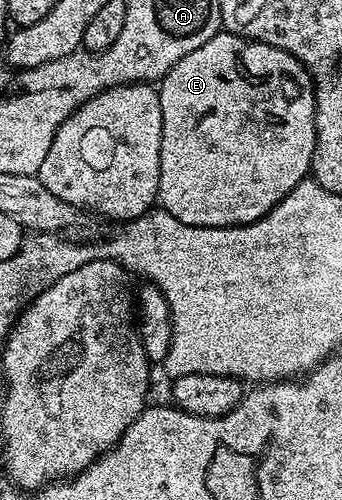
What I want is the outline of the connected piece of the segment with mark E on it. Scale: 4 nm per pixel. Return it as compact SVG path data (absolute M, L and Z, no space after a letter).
M223 30L208 38L204 46L192 50L192 54L184 54L184 58L180 58L180 62L176 62L176 66L172 66L172 70L162 77L157 89L160 115L164 118L164 130L160 134L160 186L157 203L161 211L172 214L172 218L188 226L205 228L238 228L242 224L251 224L264 218L264 214L272 211L300 181L311 175L310 163L316 150L314 80L305 66L284 50L261 44L258 40L246 40L243 36Z

